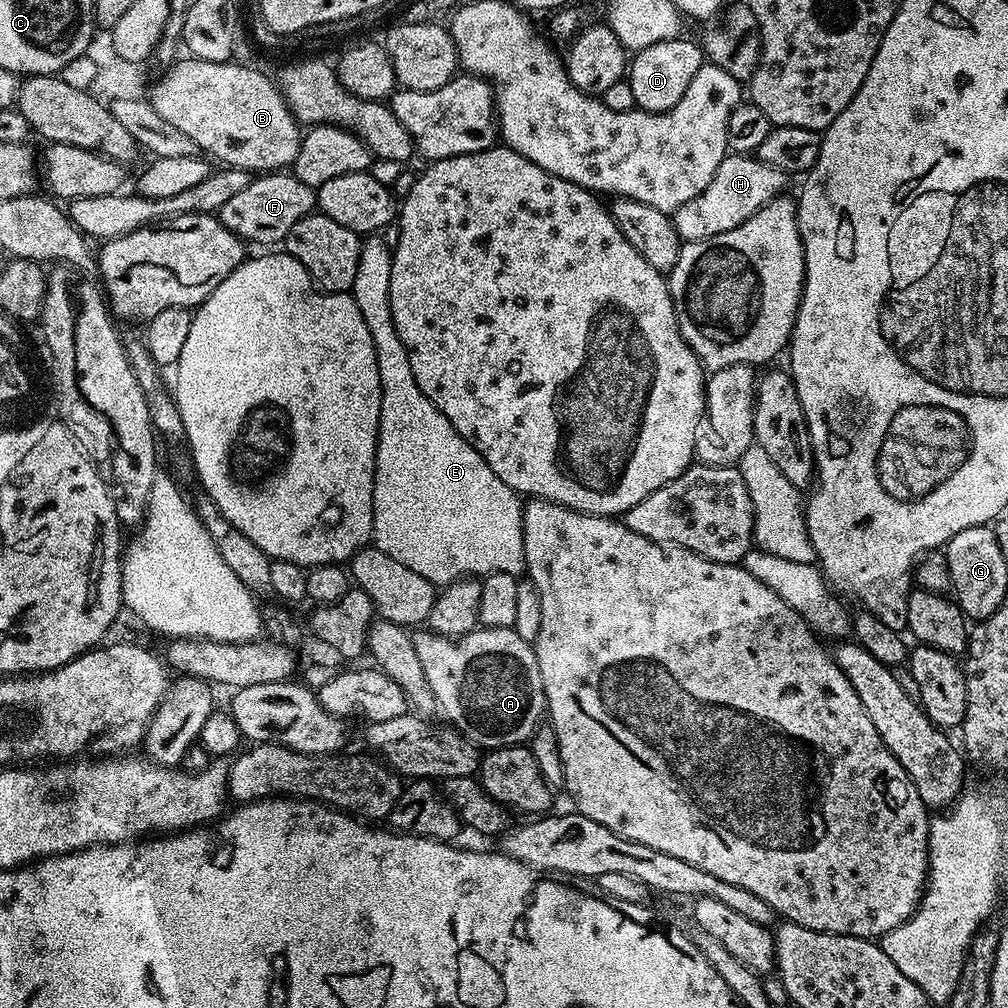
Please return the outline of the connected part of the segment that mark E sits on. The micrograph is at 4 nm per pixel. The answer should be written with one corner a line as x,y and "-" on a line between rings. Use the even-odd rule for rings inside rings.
365,239
360,245
358,274
354,274
350,289
354,302
358,302
358,310
362,310
362,318
366,318
366,330
372,335
380,375
380,431
376,433
376,485
372,495
375,547
437,586
447,586
461,578
485,578
494,572
516,576
525,571
521,497
486,466
482,454
478,454
478,450
450,426
430,398
418,390
406,346
402,346
402,338
398,338
390,310
391,265
392,248
383,239

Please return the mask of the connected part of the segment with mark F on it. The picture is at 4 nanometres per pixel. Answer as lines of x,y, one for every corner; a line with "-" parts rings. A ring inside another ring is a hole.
260,174
252,178
244,190
222,205
218,218
224,223
226,230
230,230
249,245
279,245
286,238
290,226
309,215
317,204
317,193
296,179
295,175

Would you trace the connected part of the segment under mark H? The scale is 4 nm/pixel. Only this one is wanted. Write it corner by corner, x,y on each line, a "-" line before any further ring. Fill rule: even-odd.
725,155
710,186
706,186
706,190
702,190
698,198
692,198
690,202
686,202
686,206
675,212
672,225
678,230
681,241
713,240
718,234
734,230
742,221
750,219
762,206
781,195
785,191
784,180
785,173
761,163
751,155

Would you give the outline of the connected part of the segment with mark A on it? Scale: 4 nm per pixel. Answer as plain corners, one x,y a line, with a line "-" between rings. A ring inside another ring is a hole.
477,627
475,631
459,639
447,639
428,630
412,636
414,650
422,664
430,689
433,690
439,711
465,741
477,744
483,750
514,748
531,741
536,729
541,727
546,716
546,701
542,686
542,670
538,670
536,649
524,641
511,628

